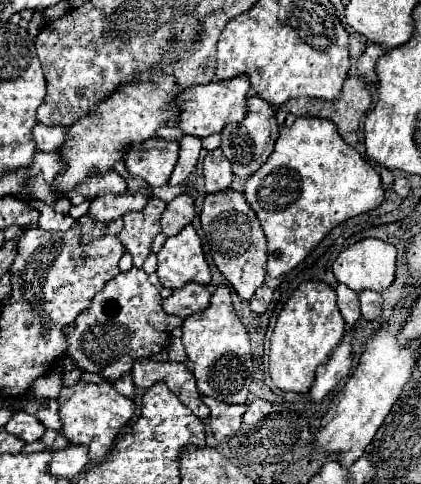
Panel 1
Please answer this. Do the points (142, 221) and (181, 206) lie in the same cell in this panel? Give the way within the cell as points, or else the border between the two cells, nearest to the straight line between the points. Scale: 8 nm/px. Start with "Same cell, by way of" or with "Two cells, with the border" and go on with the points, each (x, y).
Two cells, with the border (161, 232), (160, 219), (162, 213), (164, 213), (164, 211), (166, 210), (167, 204)

